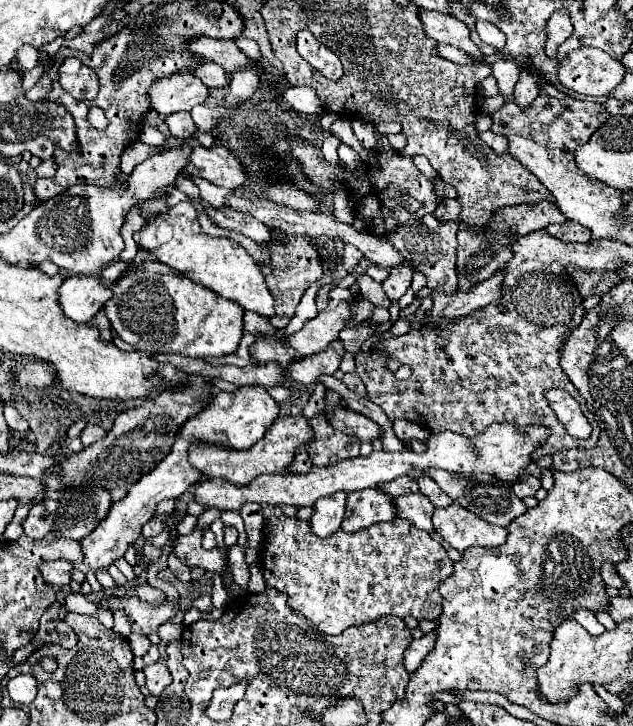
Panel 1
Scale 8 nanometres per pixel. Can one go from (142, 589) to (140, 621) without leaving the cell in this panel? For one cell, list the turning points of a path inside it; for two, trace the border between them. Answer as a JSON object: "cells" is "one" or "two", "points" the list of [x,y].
{"cells":"two","points":[[135,595],[136,597],[139,597],[141,600],[145,600],[145,602],[150,602],[151,604],[156,605],[161,605],[163,602],[166,601]]}

